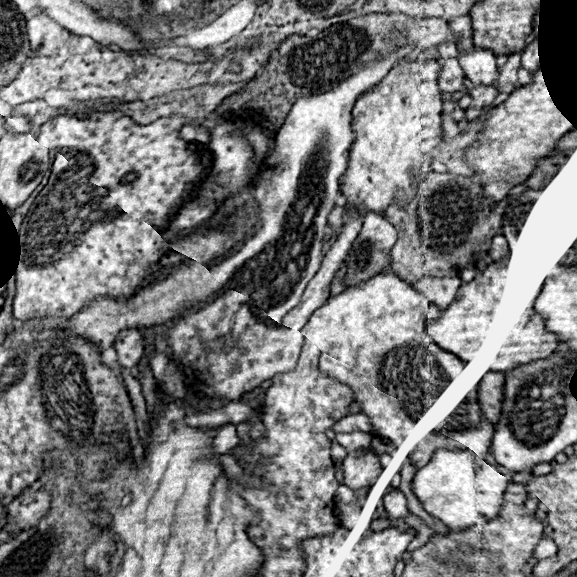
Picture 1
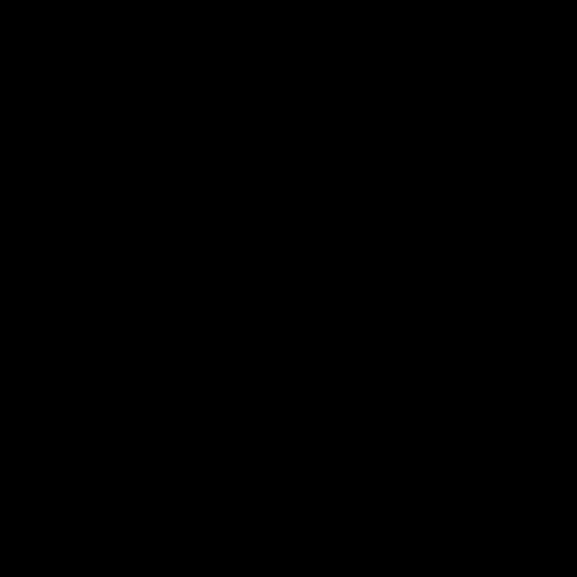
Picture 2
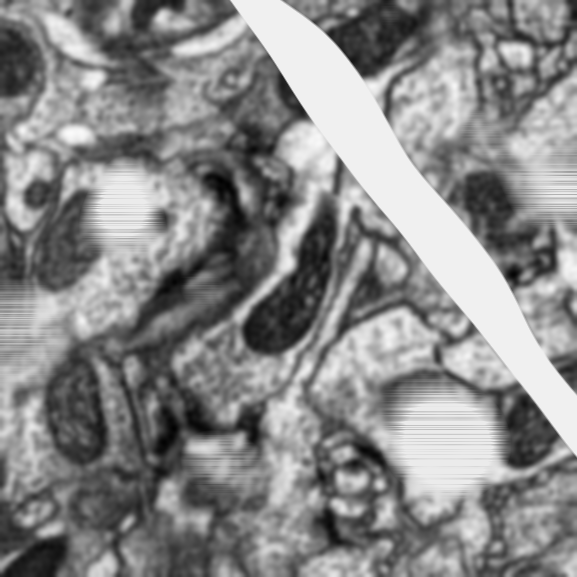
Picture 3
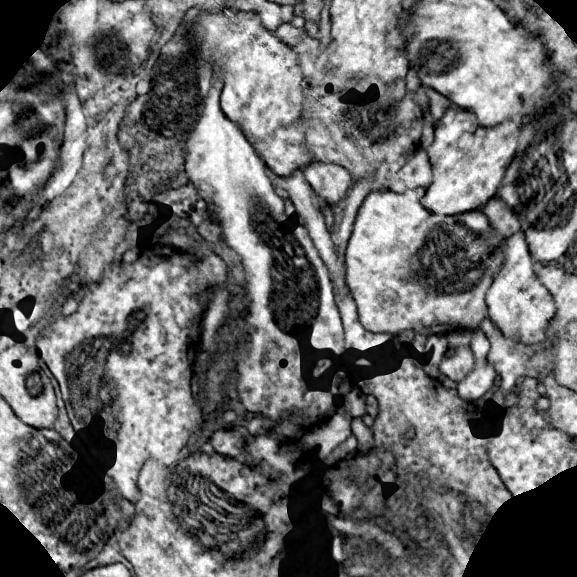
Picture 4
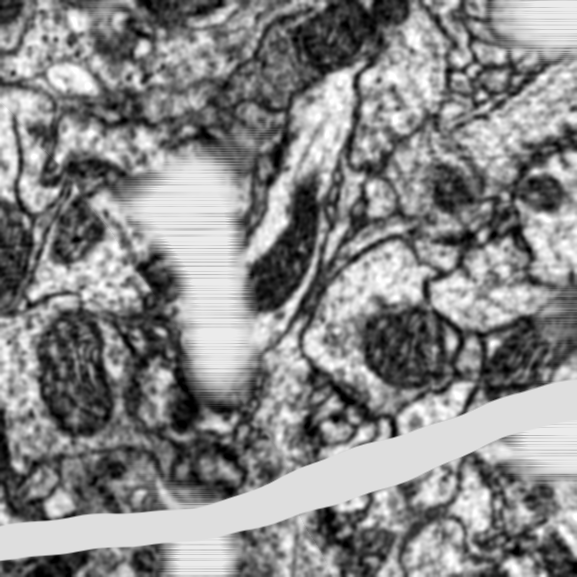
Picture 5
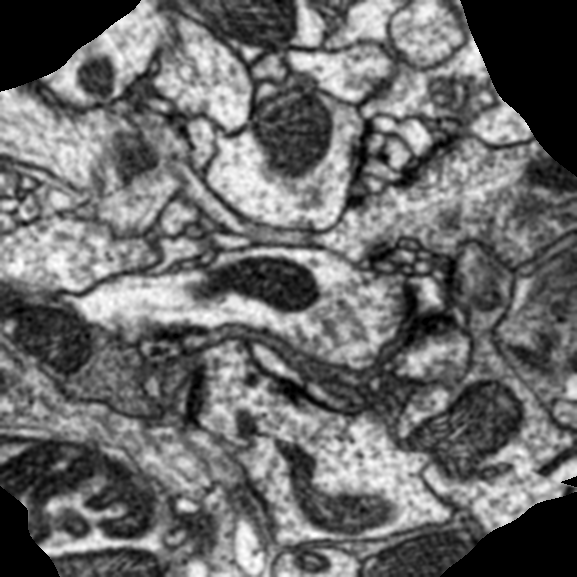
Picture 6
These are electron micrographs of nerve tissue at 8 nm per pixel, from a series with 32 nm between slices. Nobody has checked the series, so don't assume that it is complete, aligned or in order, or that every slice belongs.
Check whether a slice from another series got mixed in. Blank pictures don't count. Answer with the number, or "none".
none

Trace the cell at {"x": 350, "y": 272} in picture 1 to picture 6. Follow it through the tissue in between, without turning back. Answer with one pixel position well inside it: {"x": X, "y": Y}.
{"x": 176, "y": 214}

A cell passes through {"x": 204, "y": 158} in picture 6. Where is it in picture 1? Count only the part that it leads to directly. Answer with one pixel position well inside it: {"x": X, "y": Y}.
{"x": 442, "y": 292}

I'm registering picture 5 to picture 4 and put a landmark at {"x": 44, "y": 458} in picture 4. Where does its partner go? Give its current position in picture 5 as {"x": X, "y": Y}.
{"x": 5, "y": 232}

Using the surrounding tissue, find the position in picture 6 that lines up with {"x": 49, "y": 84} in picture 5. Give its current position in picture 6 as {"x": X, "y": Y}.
{"x": 264, "y": 569}

